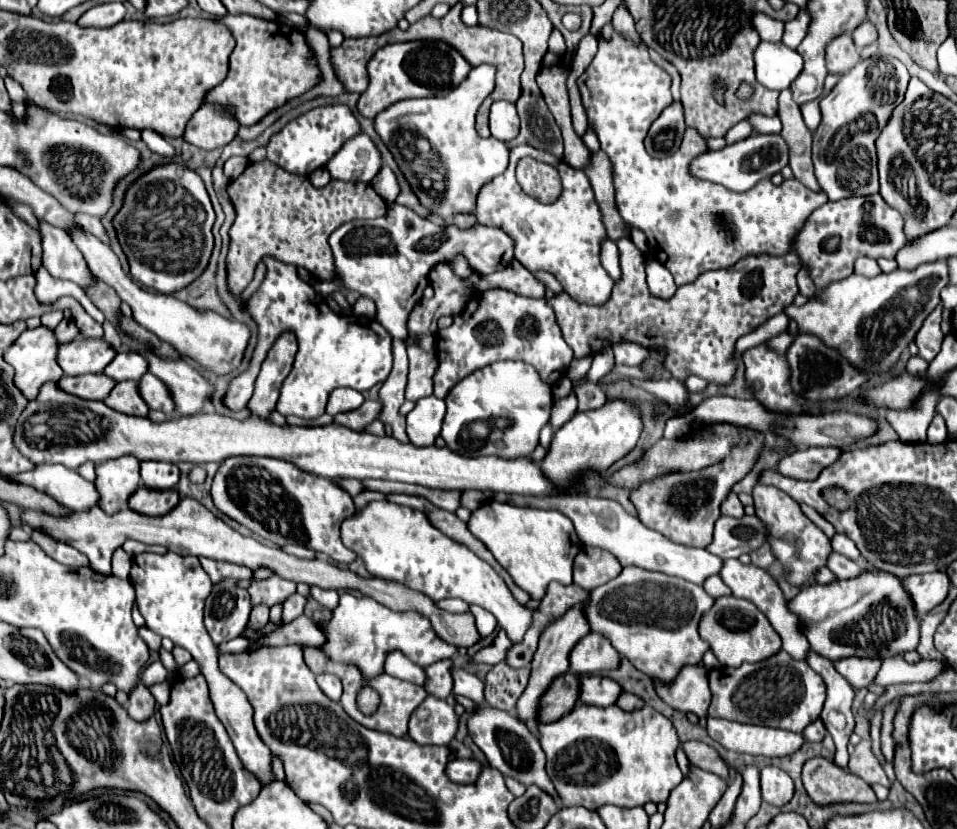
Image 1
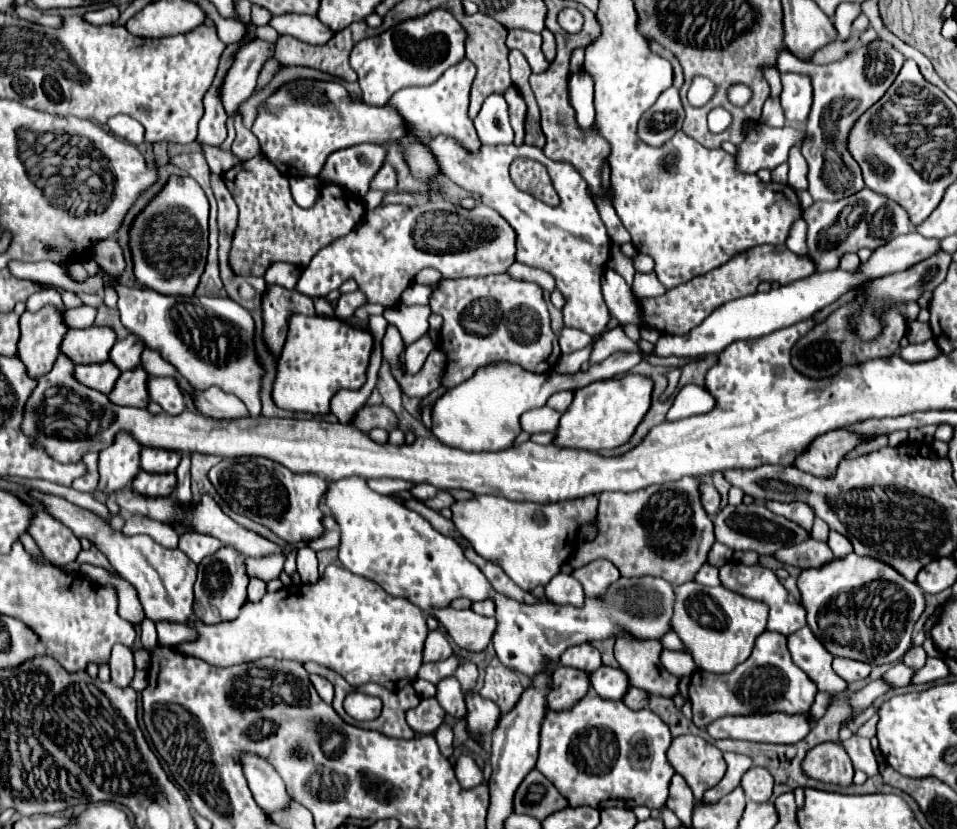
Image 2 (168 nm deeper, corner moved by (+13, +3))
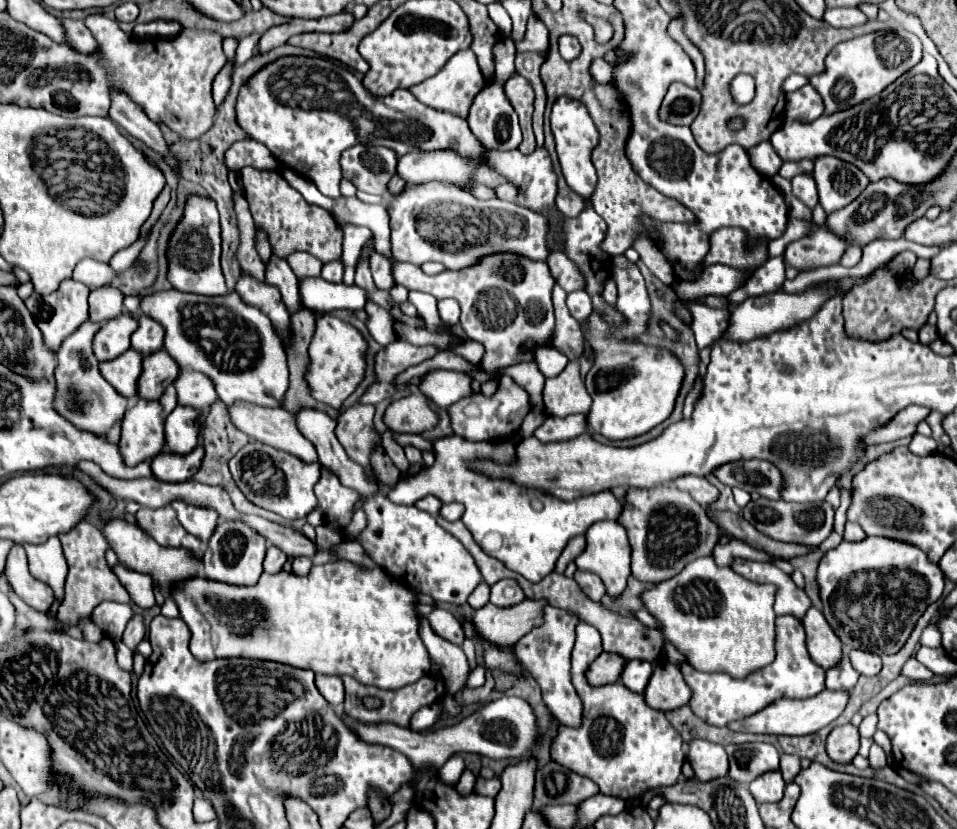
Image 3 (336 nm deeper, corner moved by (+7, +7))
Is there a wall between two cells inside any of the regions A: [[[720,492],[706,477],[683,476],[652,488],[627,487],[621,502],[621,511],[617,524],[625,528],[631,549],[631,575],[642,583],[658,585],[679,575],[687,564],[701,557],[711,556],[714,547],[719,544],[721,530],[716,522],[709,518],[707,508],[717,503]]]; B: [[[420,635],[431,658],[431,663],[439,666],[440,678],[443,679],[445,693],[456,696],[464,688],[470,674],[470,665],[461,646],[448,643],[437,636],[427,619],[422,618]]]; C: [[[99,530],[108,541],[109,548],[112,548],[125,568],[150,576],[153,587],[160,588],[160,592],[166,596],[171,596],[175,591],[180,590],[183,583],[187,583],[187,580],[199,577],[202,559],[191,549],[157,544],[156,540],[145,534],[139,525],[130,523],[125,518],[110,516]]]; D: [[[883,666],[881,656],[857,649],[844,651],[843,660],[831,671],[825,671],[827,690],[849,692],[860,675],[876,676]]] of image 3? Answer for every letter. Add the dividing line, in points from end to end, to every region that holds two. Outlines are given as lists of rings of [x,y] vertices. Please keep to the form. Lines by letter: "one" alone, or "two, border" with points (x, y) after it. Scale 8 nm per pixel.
A: two, border (672, 484), (684, 488), (706, 508)
B: one
C: one
D: two, border (846, 651), (848, 662), (857, 673), (861, 674)

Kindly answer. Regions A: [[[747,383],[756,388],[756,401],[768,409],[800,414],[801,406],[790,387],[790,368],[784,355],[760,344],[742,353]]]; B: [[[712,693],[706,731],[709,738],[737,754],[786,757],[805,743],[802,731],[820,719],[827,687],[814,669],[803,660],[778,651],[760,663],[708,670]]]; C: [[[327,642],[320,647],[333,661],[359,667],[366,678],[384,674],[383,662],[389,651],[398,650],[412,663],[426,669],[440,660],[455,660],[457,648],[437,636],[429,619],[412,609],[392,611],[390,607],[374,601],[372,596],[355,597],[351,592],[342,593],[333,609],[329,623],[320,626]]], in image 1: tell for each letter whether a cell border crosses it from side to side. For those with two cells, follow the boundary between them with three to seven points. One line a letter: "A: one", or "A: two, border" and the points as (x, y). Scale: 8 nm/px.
A: one
B: two, border (708, 717), (721, 717), (736, 722), (783, 728), (801, 733)
C: one

